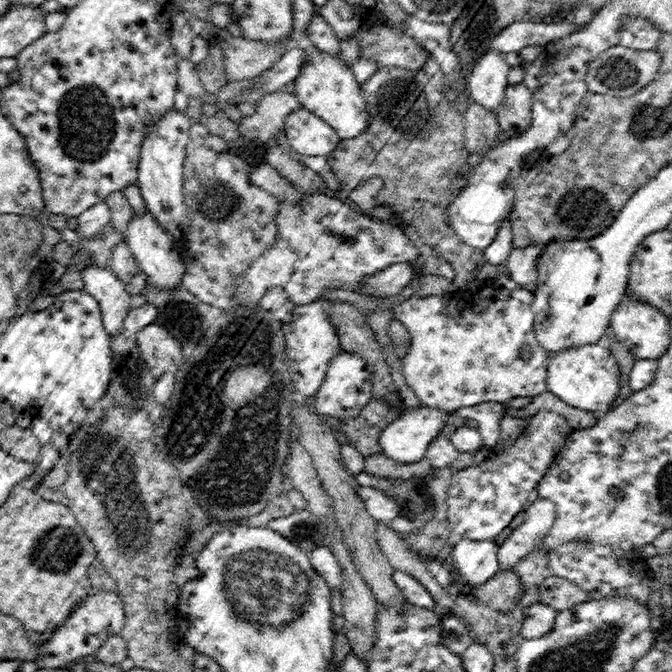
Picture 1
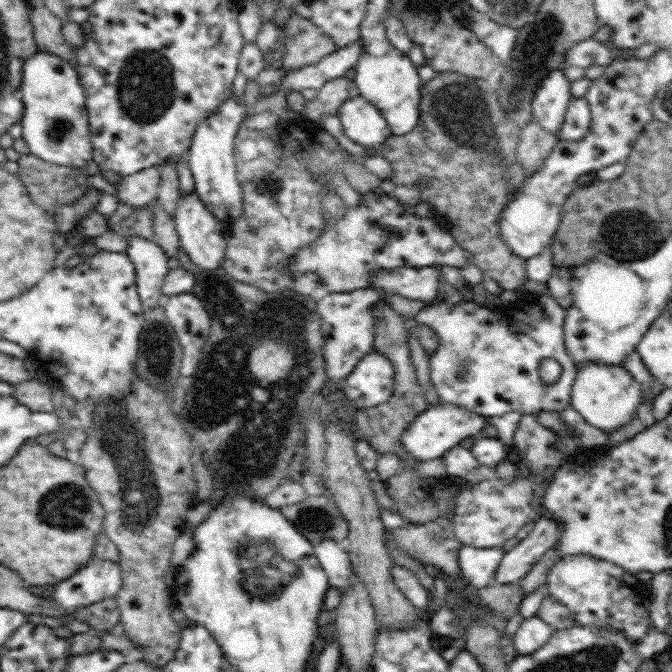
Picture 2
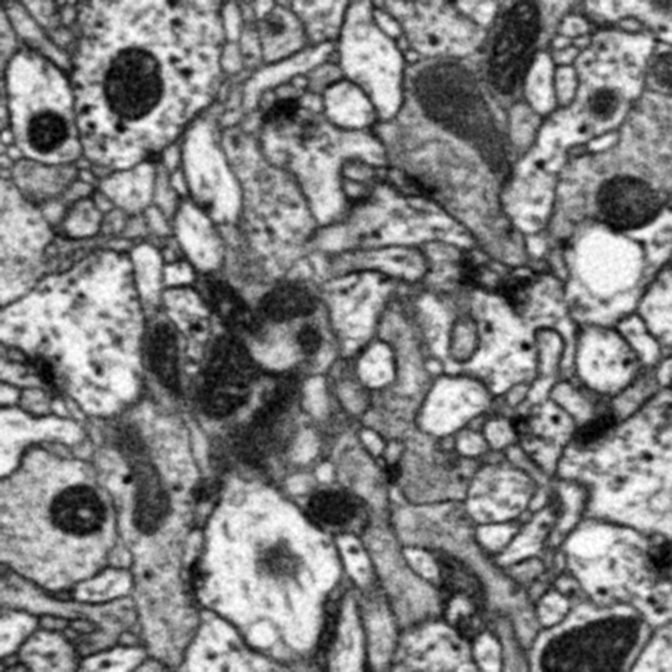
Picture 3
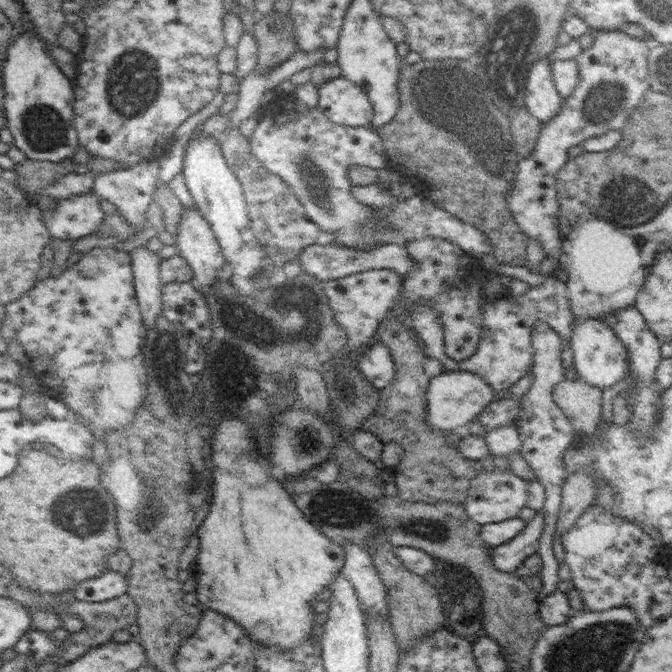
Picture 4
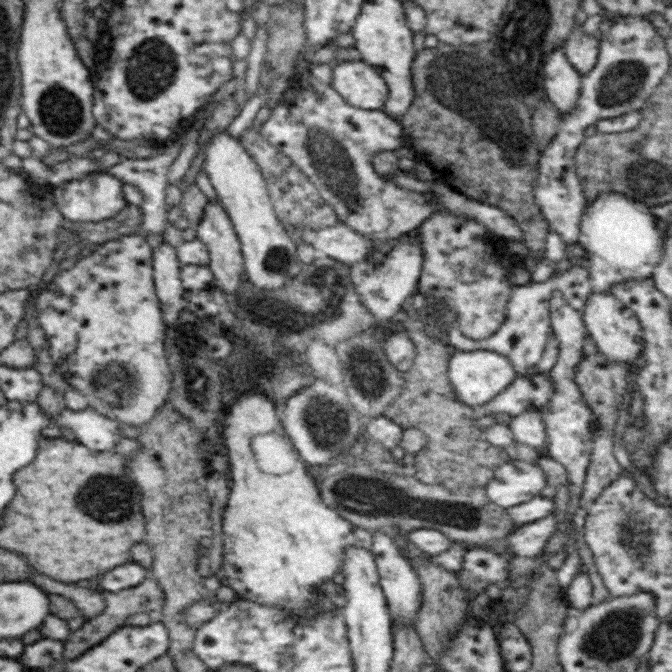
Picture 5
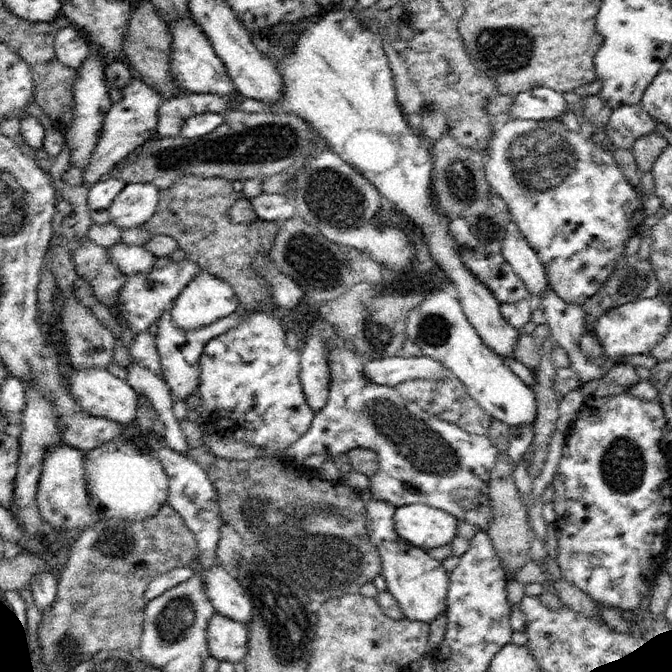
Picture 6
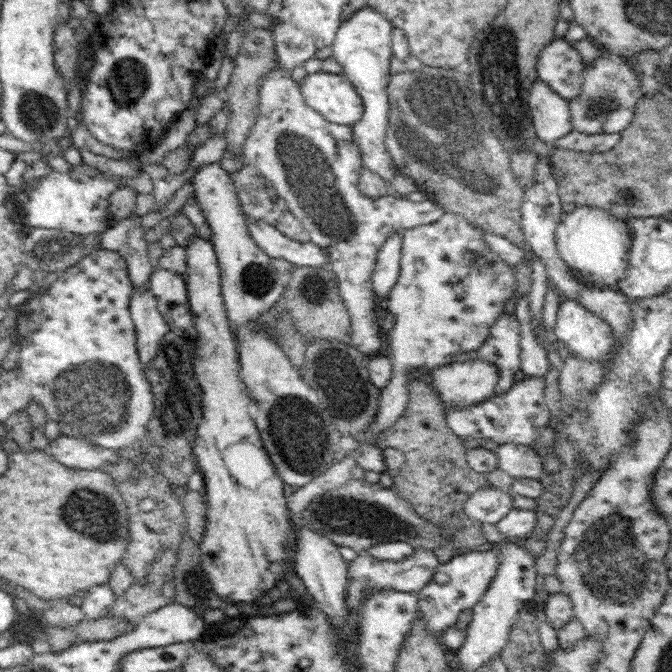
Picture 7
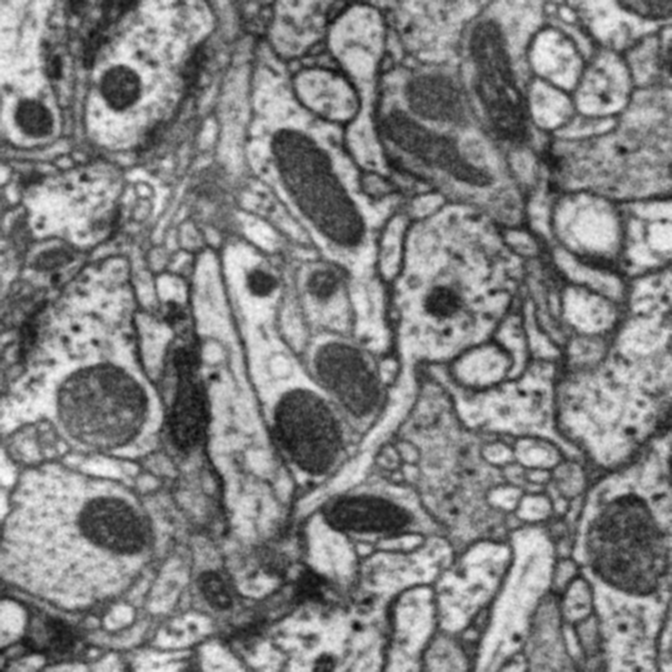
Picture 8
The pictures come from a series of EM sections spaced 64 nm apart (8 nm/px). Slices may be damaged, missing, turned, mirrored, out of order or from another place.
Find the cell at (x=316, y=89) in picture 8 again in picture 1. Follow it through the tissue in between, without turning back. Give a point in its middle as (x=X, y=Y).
(x=309, y=136)

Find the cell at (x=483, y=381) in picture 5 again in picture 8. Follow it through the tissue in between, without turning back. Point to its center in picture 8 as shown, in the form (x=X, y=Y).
(x=484, y=365)

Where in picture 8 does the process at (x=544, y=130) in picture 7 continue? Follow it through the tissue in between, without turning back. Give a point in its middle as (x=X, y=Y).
(x=551, y=108)

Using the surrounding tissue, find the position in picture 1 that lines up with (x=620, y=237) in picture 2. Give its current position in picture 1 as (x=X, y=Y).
(x=575, y=213)

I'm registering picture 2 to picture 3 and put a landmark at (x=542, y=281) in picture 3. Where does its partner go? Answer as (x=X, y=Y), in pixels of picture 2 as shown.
(x=543, y=307)

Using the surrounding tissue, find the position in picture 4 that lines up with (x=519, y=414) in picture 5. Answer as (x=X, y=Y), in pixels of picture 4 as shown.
(x=497, y=432)

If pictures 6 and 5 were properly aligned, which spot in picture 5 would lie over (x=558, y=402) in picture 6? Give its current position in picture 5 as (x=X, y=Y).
(x=186, y=151)

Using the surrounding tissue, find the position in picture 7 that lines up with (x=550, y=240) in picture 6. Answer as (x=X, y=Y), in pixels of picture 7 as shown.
(x=115, y=319)

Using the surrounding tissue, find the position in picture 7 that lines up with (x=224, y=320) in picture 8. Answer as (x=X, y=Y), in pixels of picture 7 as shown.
(x=218, y=318)

